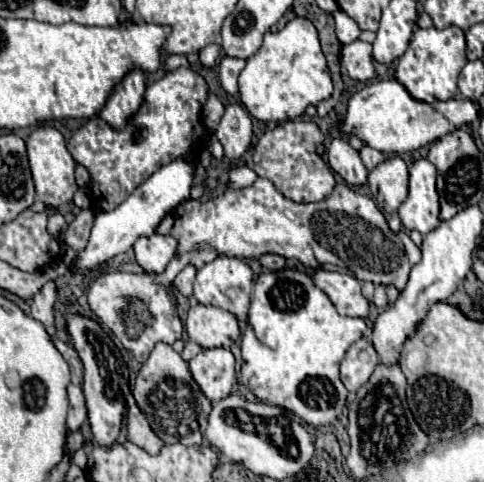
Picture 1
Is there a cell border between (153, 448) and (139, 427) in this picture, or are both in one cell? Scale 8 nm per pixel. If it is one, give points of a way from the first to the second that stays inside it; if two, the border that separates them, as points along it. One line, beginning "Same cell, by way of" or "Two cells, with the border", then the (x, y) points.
Same cell, by way of (150, 438)

